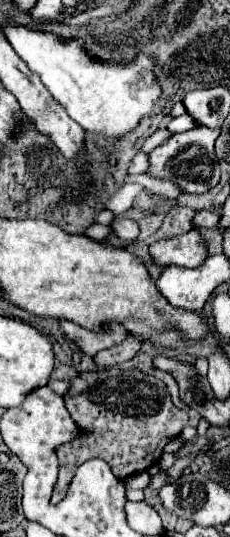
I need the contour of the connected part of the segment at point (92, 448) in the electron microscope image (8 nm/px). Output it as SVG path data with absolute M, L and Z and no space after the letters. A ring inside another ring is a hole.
M118 367L80 373L76 379L72 379L70 391L64 399L66 409L70 411L72 419L88 431L88 435L56 449L60 461L60 479L54 485L50 501L60 503L64 499L76 469L88 459L104 459L118 479L126 479L156 465L164 445L180 437L189 422L188 414L175 407L164 389L166 385L152 375Z

